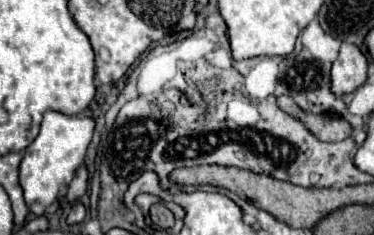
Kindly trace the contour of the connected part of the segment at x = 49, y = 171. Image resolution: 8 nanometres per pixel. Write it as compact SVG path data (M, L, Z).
M48 110L44 114L40 134L26 150L22 150L20 164L20 184L32 214L44 216L58 210L60 202L66 198L70 182L76 176L76 170L84 164L88 144L94 136L94 128L96 122L90 116L68 116L54 110Z

